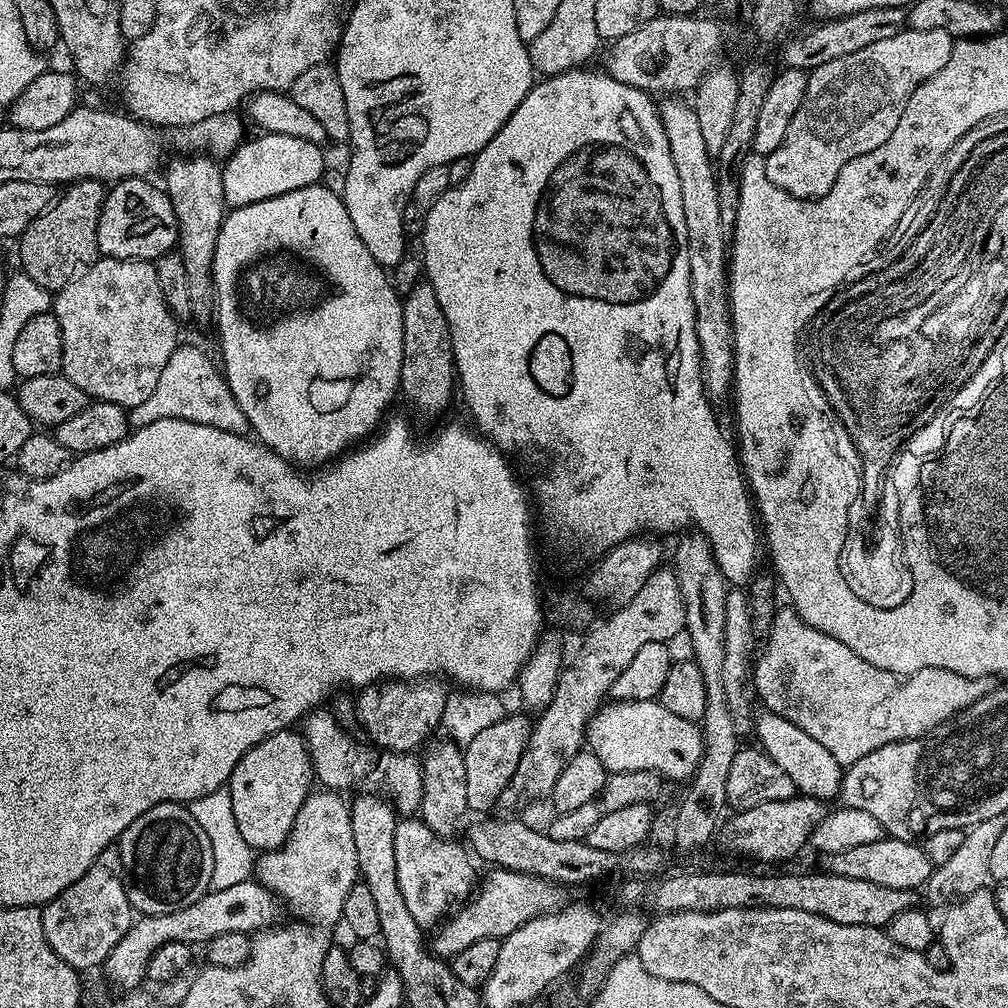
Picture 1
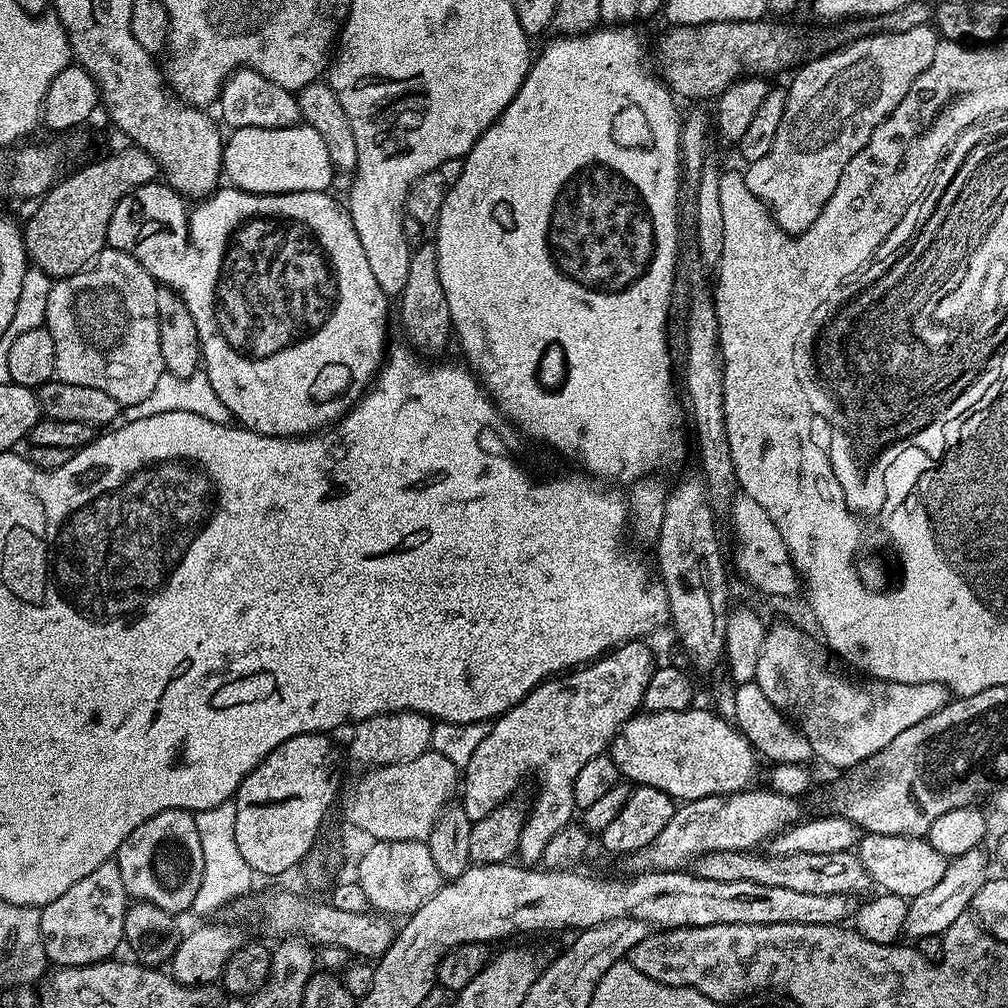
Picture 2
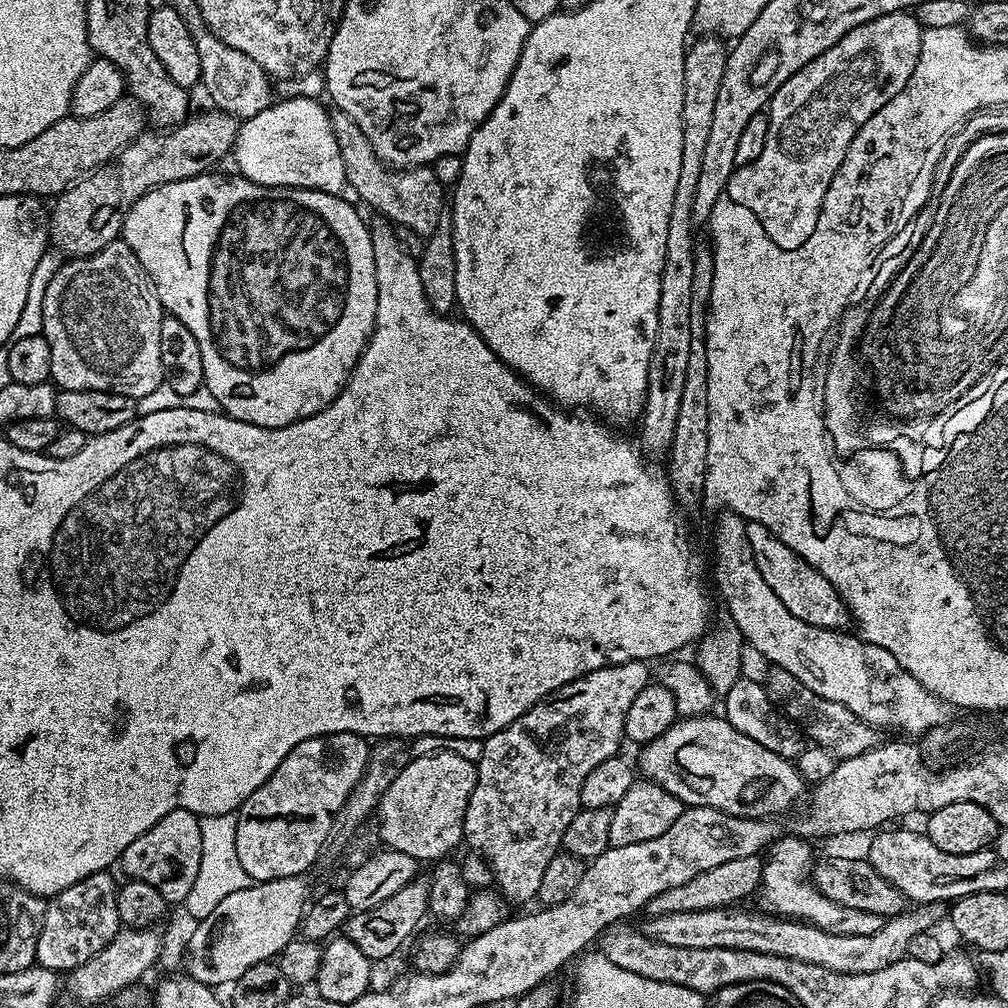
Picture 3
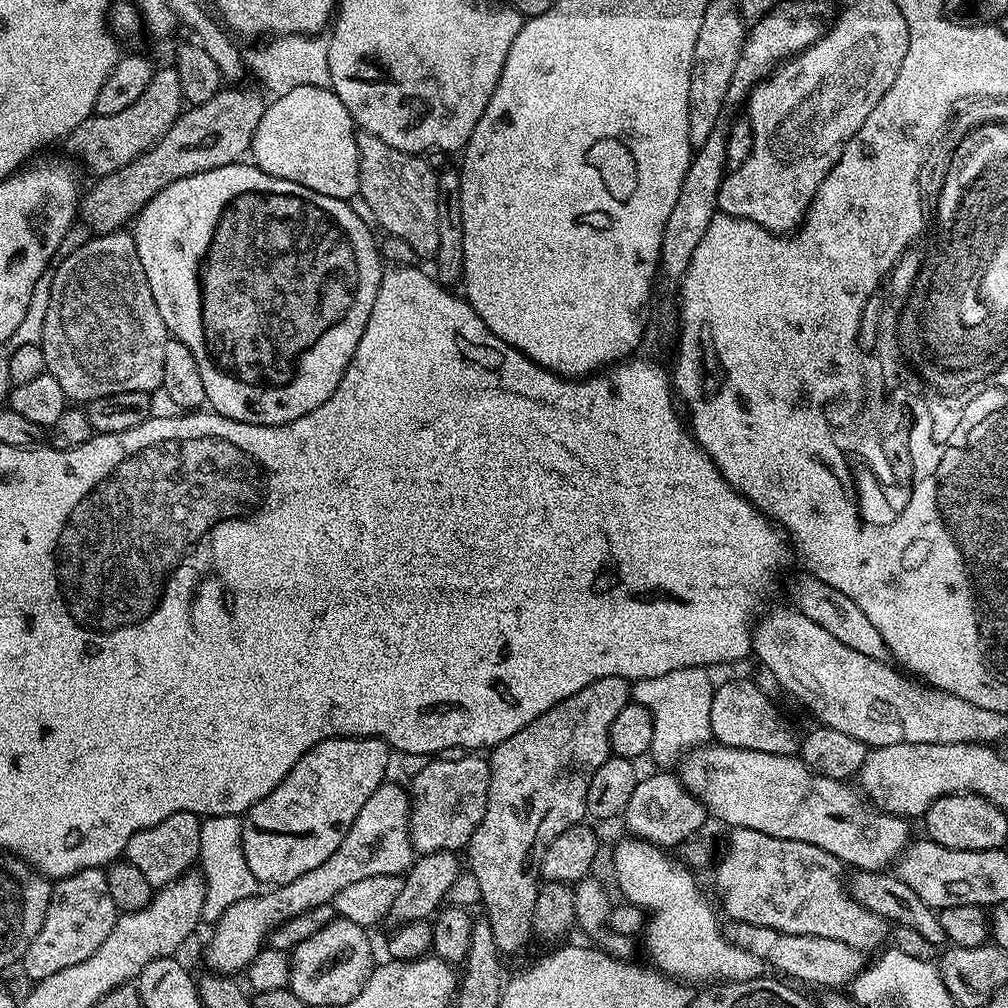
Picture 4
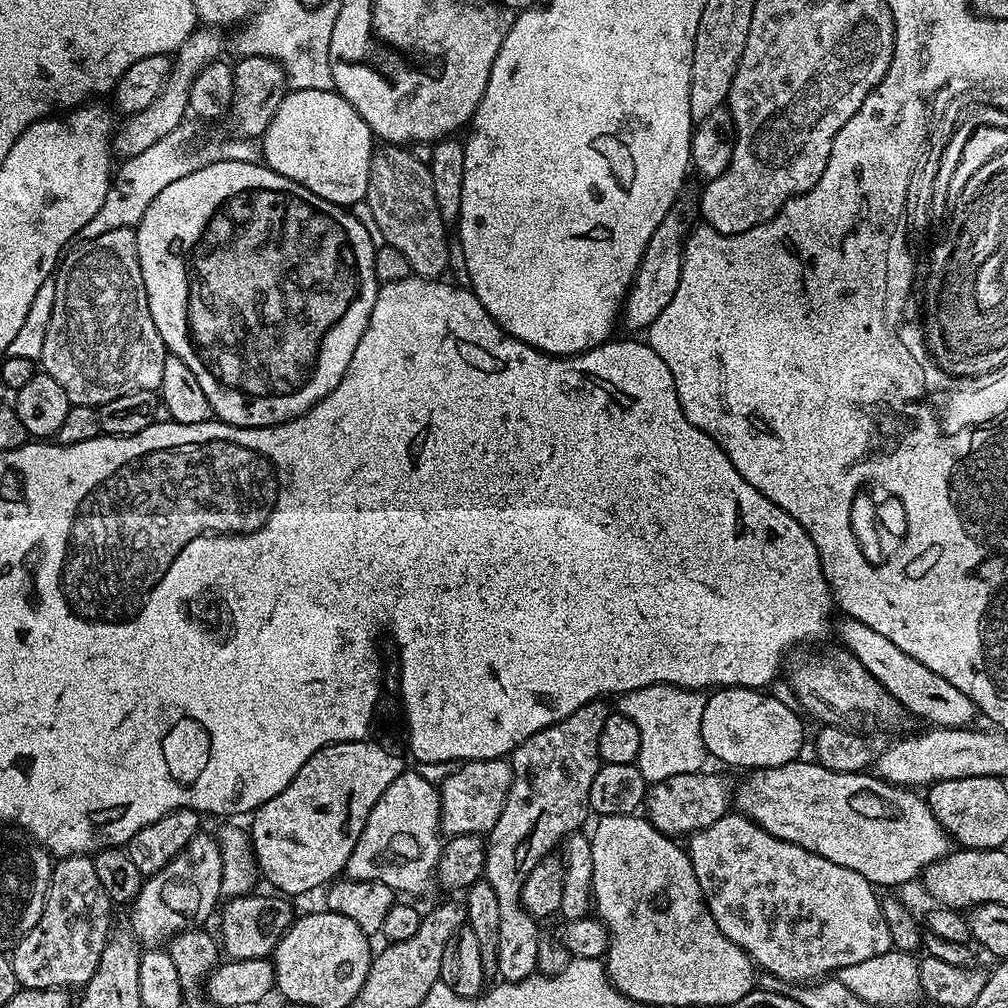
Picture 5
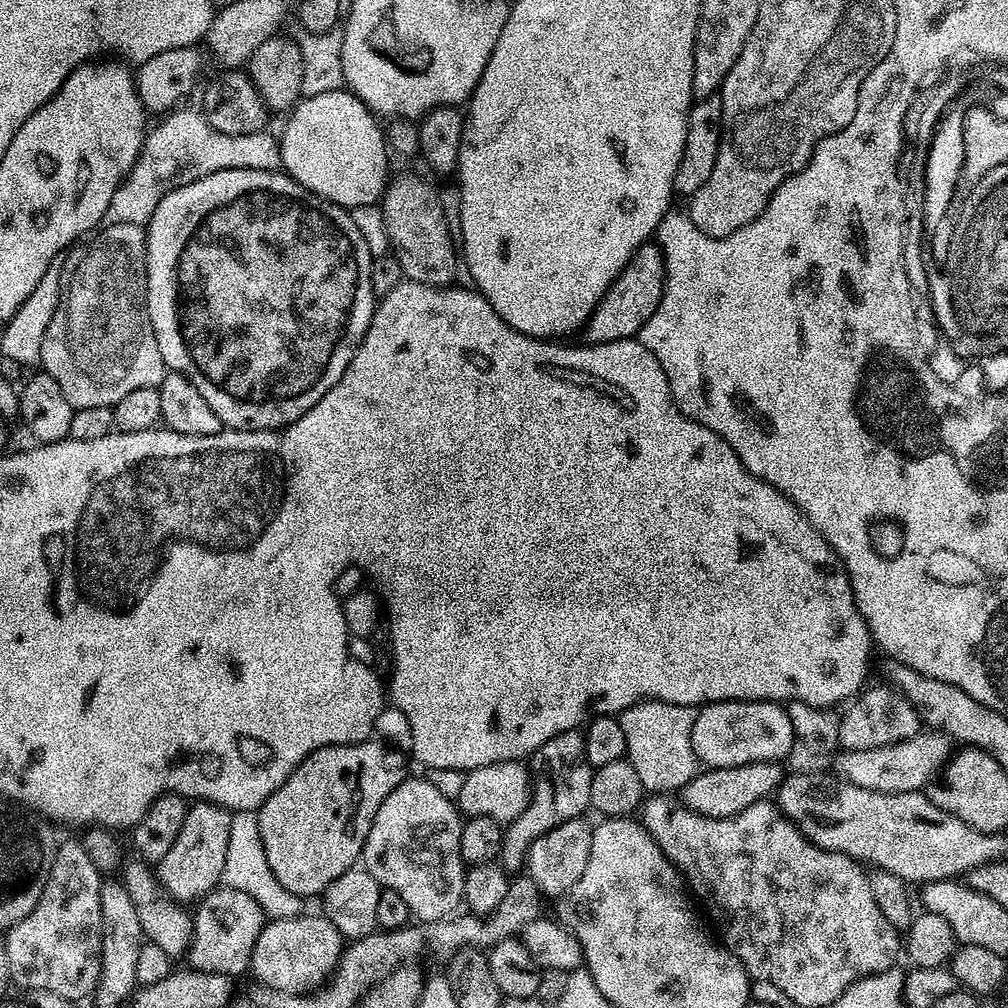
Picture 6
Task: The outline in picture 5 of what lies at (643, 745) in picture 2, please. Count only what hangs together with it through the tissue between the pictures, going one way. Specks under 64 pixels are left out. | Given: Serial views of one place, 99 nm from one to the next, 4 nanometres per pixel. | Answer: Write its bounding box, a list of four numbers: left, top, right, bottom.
[735,758,950,890]

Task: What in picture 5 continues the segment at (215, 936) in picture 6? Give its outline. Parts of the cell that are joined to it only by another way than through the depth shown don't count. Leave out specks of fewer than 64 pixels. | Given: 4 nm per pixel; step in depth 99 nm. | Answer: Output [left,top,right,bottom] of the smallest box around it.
[218,895,294,960]

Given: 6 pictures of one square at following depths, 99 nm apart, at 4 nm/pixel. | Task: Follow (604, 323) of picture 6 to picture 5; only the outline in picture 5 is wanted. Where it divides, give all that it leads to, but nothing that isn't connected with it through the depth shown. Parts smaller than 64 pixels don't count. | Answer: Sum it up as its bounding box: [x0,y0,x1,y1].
[622,198,698,330]

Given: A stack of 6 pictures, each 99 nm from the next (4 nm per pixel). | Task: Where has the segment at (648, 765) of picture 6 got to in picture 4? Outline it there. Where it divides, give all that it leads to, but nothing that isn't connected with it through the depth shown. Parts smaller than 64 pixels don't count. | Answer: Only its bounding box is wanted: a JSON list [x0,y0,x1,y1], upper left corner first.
[631,667,716,767]

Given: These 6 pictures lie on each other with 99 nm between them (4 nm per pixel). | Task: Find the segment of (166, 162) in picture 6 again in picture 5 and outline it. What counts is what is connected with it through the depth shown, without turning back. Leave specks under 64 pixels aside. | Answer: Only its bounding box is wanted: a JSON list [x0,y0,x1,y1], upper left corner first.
[86,122,262,236]

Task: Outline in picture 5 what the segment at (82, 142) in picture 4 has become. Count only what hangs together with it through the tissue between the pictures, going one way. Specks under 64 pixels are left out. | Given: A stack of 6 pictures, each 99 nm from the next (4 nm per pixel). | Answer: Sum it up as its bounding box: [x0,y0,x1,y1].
[112,26,224,158]

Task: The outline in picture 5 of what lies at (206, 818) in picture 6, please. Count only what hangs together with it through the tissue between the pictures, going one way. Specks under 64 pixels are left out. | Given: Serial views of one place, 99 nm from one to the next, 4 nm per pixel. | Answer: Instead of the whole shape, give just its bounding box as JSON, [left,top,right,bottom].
[130,830,222,946]

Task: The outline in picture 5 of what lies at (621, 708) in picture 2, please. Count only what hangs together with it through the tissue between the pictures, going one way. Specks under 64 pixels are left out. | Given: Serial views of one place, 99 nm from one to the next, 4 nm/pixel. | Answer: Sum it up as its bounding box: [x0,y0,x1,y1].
[483,699,610,982]

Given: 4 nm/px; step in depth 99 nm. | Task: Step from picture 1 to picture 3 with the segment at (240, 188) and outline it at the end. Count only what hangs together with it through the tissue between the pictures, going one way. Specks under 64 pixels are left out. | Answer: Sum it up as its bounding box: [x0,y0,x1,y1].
[231,98,348,194]

